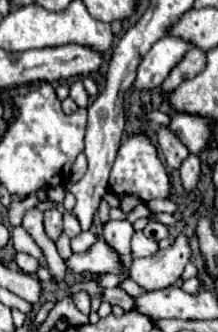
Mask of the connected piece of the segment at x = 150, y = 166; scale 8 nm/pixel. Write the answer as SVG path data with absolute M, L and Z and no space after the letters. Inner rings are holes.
M143 132L139 134L129 134L125 142L121 142L119 150L117 150L117 158L109 176L109 192L117 194L117 196L125 196L125 194L133 194L137 196L141 202L149 202L149 200L163 200L170 196L169 176L163 162L157 162L157 148L151 142L151 138Z

